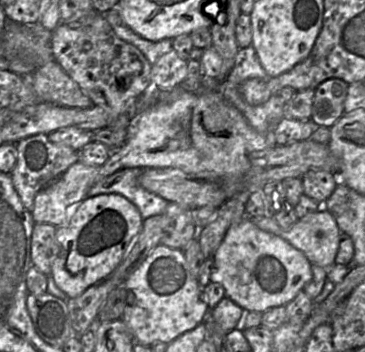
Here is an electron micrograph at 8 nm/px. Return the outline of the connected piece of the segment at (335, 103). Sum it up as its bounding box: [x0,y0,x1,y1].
[310,78,349,128]

